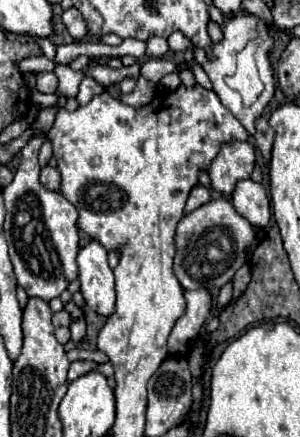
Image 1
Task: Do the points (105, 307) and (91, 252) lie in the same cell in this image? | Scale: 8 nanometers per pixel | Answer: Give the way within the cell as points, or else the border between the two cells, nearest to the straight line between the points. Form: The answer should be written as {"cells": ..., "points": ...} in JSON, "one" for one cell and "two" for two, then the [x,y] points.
{"cells":"one","points":[[107,284],[86,263]]}

